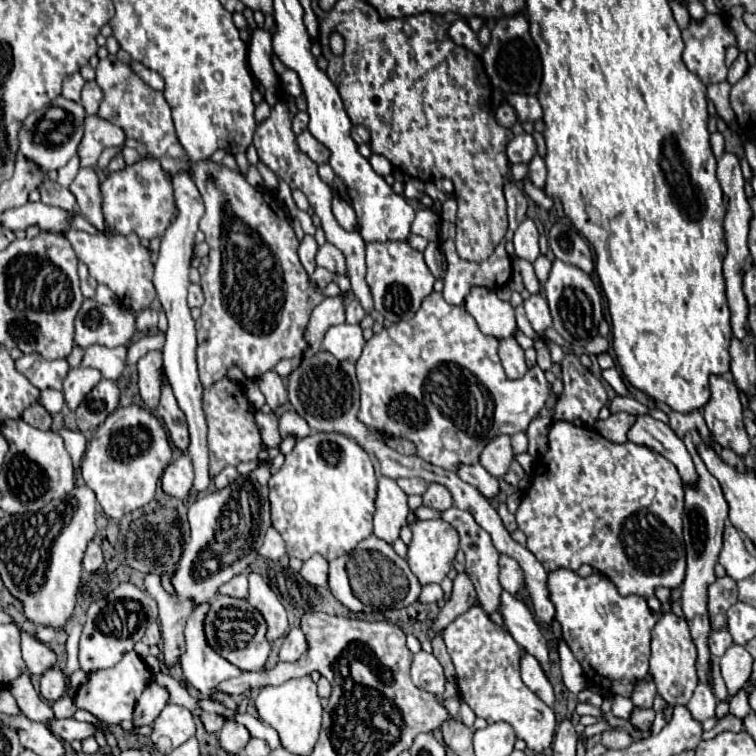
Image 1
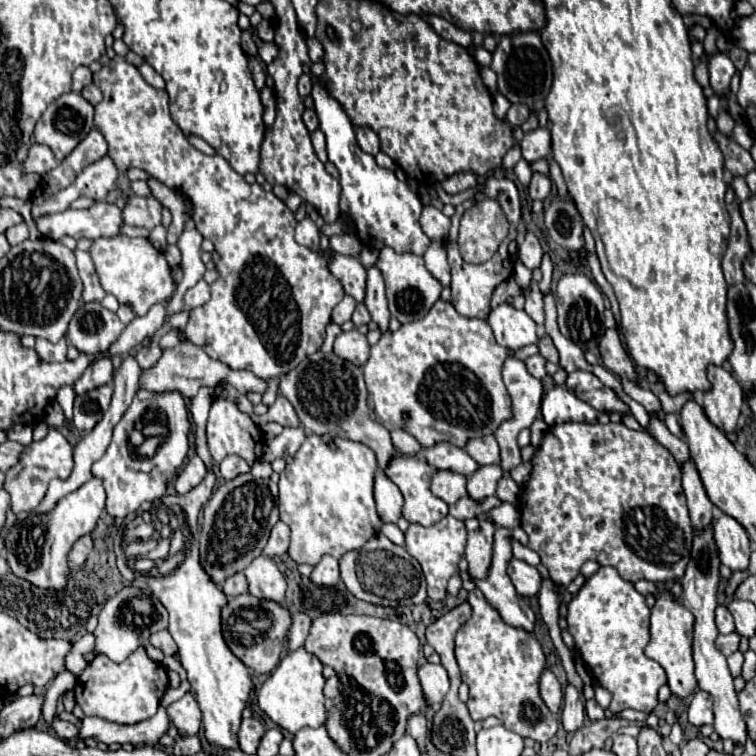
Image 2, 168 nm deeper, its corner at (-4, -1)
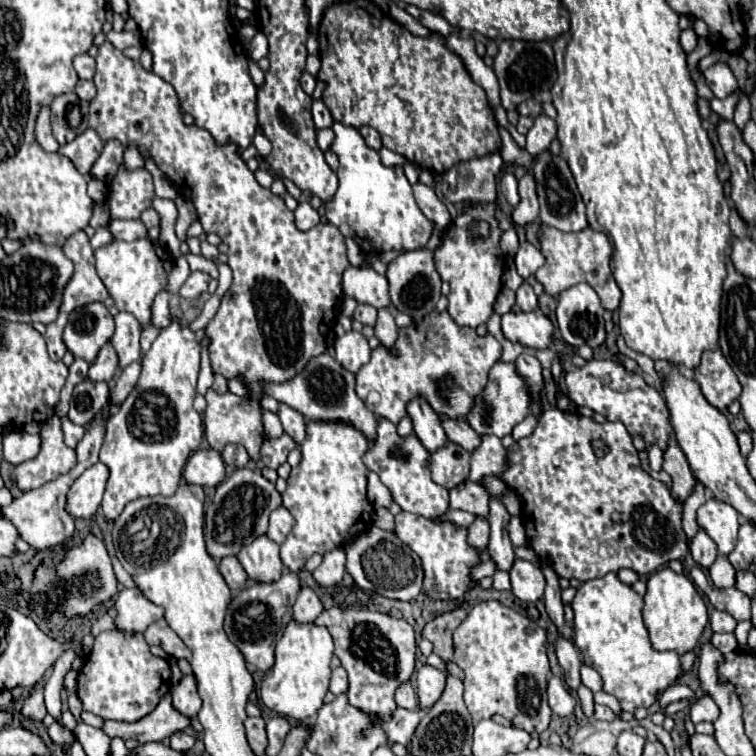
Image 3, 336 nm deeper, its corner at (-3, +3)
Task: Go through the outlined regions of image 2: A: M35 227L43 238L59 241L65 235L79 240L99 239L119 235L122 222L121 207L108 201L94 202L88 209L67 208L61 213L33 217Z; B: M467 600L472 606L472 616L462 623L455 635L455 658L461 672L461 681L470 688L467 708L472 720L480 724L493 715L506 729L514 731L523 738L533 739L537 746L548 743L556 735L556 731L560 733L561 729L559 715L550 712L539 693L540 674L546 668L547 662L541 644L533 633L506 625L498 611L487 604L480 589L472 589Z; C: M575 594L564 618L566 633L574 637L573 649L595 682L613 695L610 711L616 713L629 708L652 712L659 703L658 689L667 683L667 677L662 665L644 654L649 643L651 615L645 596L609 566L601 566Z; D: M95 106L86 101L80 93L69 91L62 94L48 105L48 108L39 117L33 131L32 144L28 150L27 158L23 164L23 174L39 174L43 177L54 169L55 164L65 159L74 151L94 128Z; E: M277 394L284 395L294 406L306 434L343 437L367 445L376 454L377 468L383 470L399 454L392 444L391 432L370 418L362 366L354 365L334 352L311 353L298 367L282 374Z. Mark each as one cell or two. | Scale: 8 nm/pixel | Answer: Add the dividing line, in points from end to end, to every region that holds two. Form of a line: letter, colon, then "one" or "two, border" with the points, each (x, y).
A: one
B: one
C: one
D: two, border (32, 143), (45, 144), (58, 161)
E: one

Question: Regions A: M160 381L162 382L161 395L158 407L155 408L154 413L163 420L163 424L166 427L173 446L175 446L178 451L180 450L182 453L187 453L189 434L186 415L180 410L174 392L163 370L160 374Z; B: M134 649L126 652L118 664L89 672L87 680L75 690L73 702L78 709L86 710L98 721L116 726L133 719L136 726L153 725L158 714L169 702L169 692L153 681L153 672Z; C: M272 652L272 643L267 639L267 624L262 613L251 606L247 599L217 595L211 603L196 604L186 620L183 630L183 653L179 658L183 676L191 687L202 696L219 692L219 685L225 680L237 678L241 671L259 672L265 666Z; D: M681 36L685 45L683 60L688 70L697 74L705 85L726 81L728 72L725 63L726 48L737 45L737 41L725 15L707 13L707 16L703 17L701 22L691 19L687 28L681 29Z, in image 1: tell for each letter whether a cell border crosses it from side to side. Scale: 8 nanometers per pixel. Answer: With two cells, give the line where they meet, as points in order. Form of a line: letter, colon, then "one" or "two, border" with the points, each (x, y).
A: one
B: two, border (152, 679), (137, 698), (134, 705), (133, 718)
C: two, border (209, 603), (204, 619), (206, 642), (241, 670)
D: one

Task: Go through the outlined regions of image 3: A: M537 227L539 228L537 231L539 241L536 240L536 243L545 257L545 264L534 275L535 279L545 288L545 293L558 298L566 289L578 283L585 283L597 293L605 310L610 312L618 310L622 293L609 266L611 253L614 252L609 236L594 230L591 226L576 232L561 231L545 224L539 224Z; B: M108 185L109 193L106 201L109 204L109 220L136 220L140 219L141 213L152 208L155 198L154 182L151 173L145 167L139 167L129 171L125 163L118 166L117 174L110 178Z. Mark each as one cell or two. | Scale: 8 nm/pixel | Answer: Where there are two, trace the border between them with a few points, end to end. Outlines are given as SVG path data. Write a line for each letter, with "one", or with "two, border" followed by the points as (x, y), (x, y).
A: one
B: one

